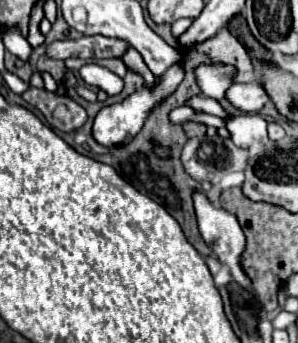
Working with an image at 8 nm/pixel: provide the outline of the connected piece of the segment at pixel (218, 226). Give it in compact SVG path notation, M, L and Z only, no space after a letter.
M202 192L194 194L194 208L198 218L198 230L204 242L212 248L218 260L230 268L232 278L240 286L250 288L252 282L240 266L240 254L244 252L246 238L236 216L222 208L214 208Z

